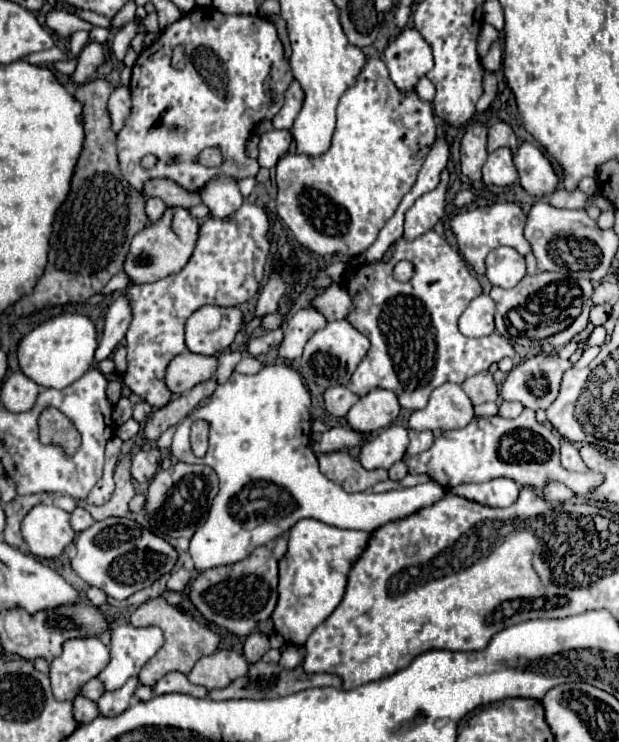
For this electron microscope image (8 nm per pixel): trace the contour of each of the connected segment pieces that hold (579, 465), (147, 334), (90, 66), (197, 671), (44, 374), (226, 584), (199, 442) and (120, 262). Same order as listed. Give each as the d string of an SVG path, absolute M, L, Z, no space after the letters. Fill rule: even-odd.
M562 440L560 460L562 460L562 466L566 470L572 470L572 472L584 472L586 470L586 464L582 462L578 448L574 448L574 444L568 442L568 440Z
M244 202L234 216L224 220L208 218L200 226L196 250L184 270L152 284L128 286L126 294L132 302L132 322L126 332L128 370L122 382L152 408L162 408L172 400L164 374L168 362L186 350L184 330L190 314L206 304L238 306L258 292L270 254L268 230L270 220L266 210Z
M90 42L82 52L80 52L80 58L78 58L78 66L76 66L76 72L74 72L74 80L84 84L96 70L98 66L102 66L106 62L106 56L104 56L104 48L102 44L98 42Z
M218 650L210 656L204 656L196 662L192 672L188 674L188 680L192 684L206 686L208 690L224 688L232 680L244 676L248 672L248 662L244 654L236 650Z
M60 314L22 338L18 344L18 362L22 374L28 374L32 382L42 388L66 388L76 382L94 362L96 328L80 314Z
M260 546L246 560L204 570L192 582L190 600L210 622L238 636L252 634L258 622L266 620L278 602L278 562L272 556L272 548Z
M196 420L192 424L192 450L196 456L204 456L208 446L208 424L204 420Z
M90 80L74 90L74 96L84 104L84 150L72 176L70 196L62 204L54 222L46 272L38 280L34 292L20 300L20 304L30 306L32 310L44 308L46 304L82 302L100 292L114 274L124 270L130 240L146 226L144 196L126 182L118 166L118 134L112 130L112 120L106 108L112 92L114 86L108 80ZM72 270L80 270L80 274Z

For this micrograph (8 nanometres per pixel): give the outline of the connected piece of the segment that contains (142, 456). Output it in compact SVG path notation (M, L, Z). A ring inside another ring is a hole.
M150 448L150 450L140 450L132 458L132 478L138 480L140 484L146 484L154 478L154 474L160 468L160 450Z

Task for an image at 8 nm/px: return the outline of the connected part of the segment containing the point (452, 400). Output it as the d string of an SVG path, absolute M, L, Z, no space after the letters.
M444 384L430 394L428 406L412 412L410 428L414 430L458 430L474 418L474 408L458 384Z

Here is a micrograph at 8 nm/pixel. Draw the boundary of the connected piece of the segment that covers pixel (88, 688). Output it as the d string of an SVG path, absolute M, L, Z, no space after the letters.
M92 678L90 682L86 682L84 686L82 686L82 690L80 690L80 694L82 696L86 696L86 698L90 698L90 700L98 700L100 698L100 694L104 694L106 690L104 690L104 684L98 680L98 678Z

